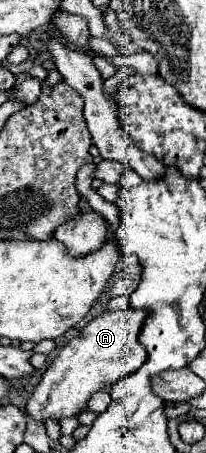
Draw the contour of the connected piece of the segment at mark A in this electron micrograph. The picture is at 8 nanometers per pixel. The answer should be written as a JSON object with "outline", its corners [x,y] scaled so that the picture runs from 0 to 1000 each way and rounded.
{"outline":[[[617,678],[558,691],[510,687],[510,695],[432,709],[403,731],[286,775],[209,823],[209,837],[131,885],[131,916],[199,934],[228,925],[296,929],[316,921],[374,921],[413,907],[451,868],[549,854],[568,841],[665,819],[665,810],[704,801],[704,770],[665,757],[665,731],[684,726],[694,700],[704,687],[646,687],[646,678]]]}

